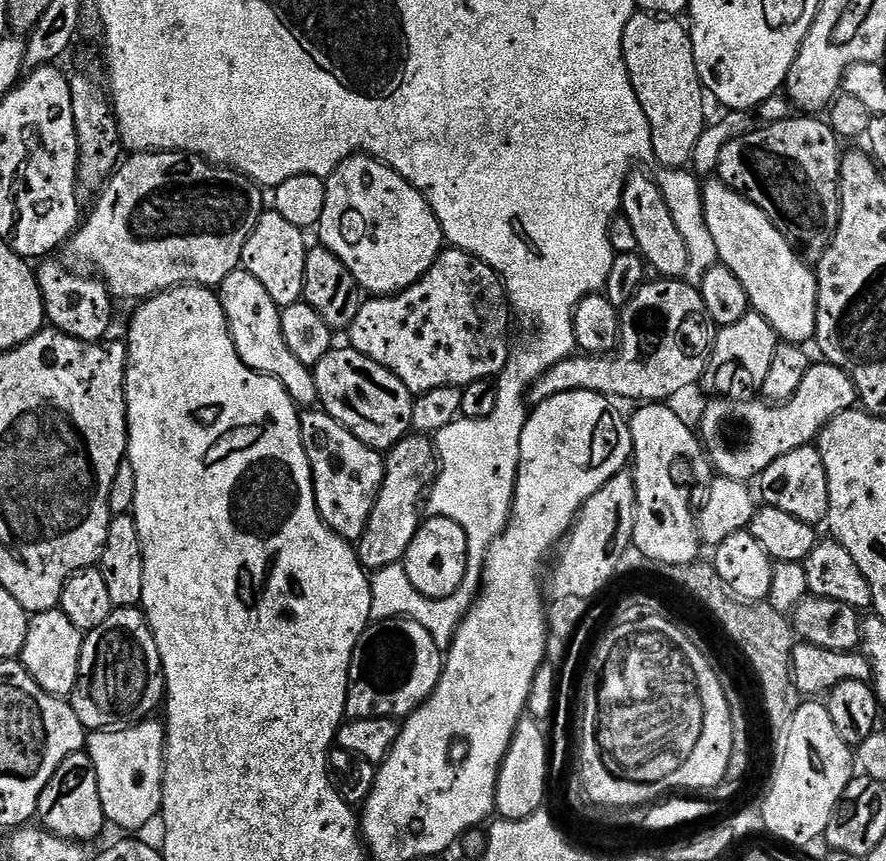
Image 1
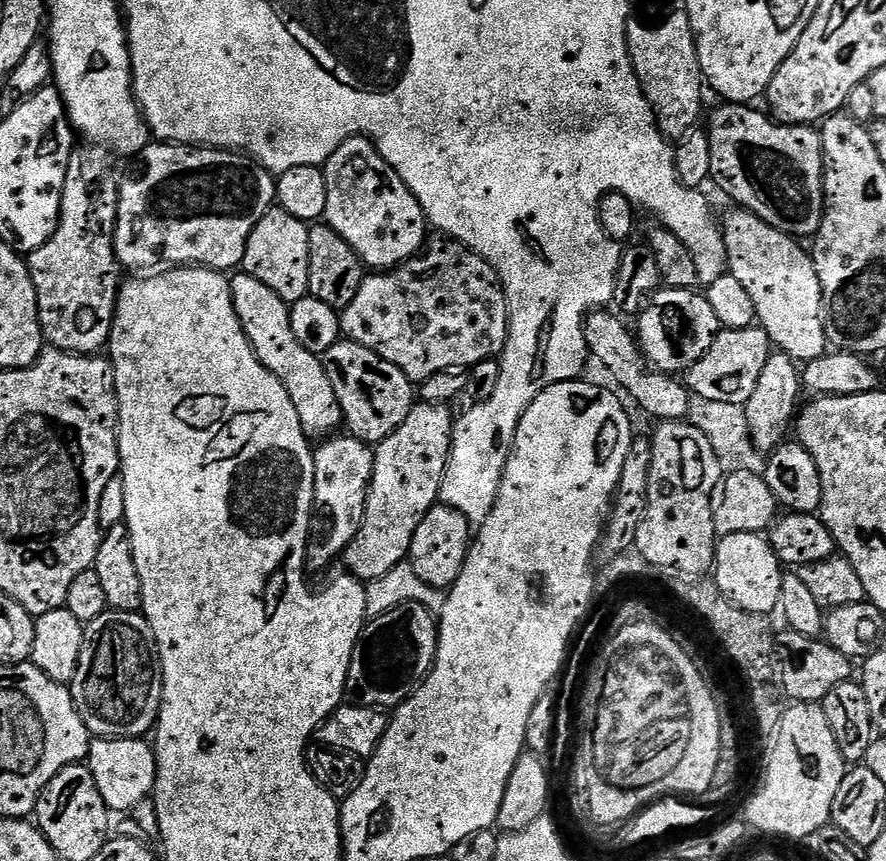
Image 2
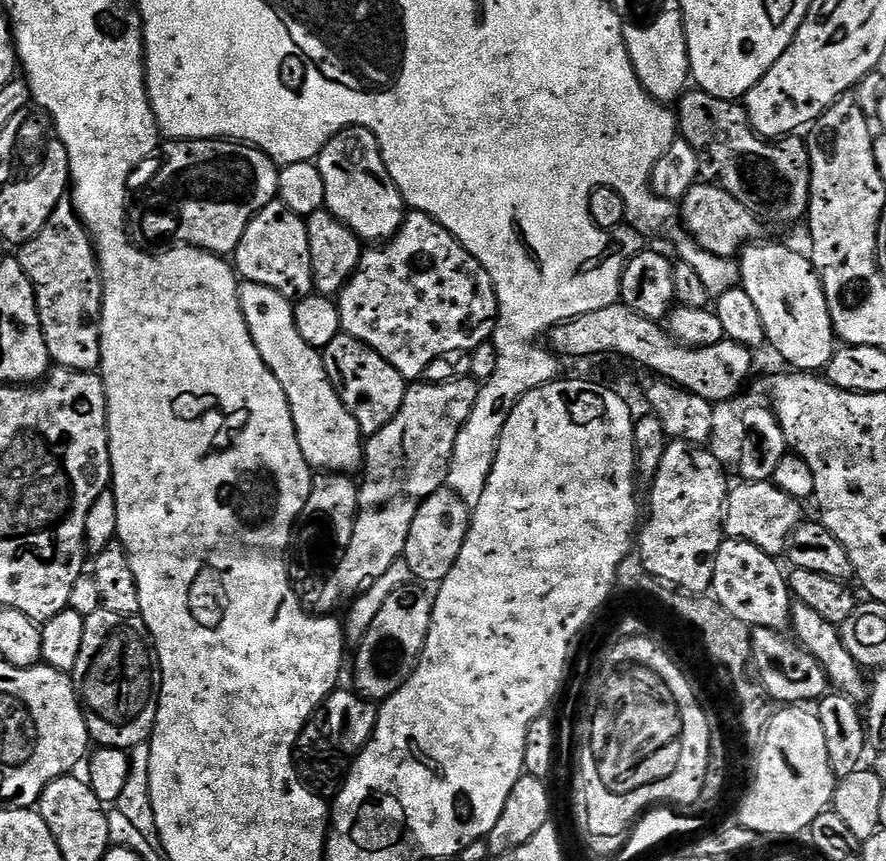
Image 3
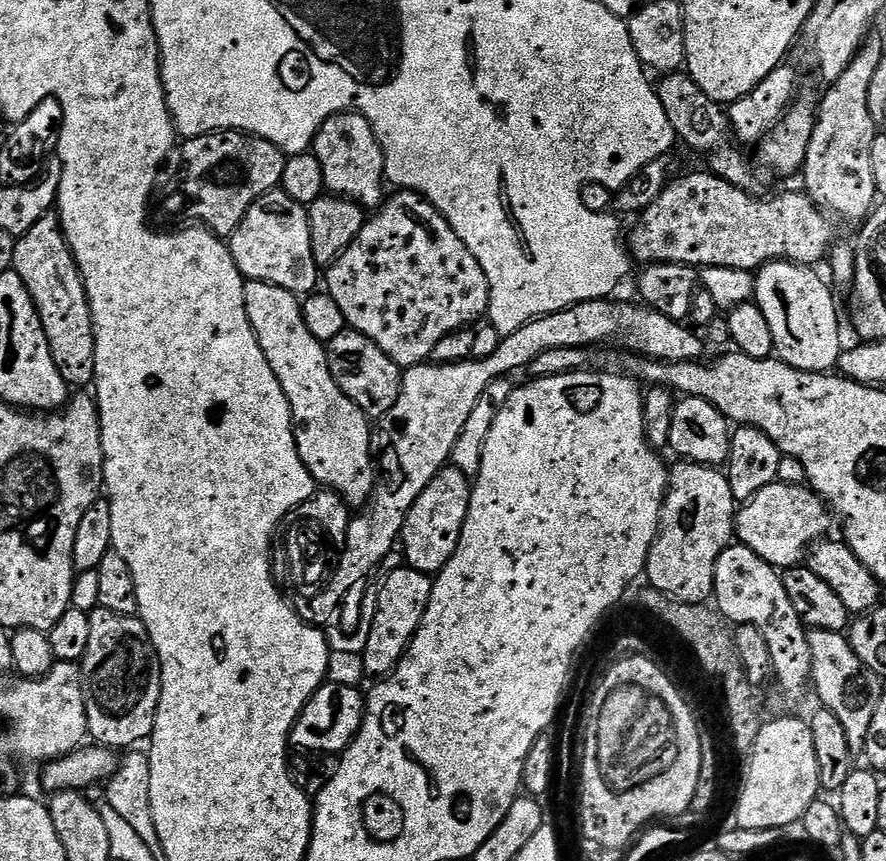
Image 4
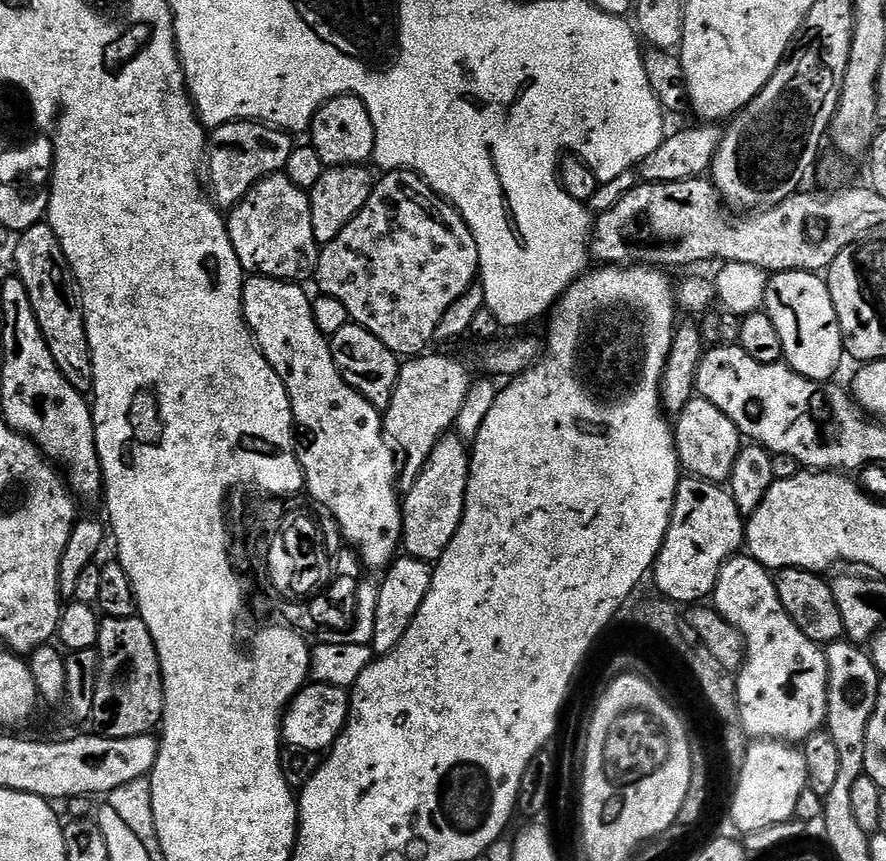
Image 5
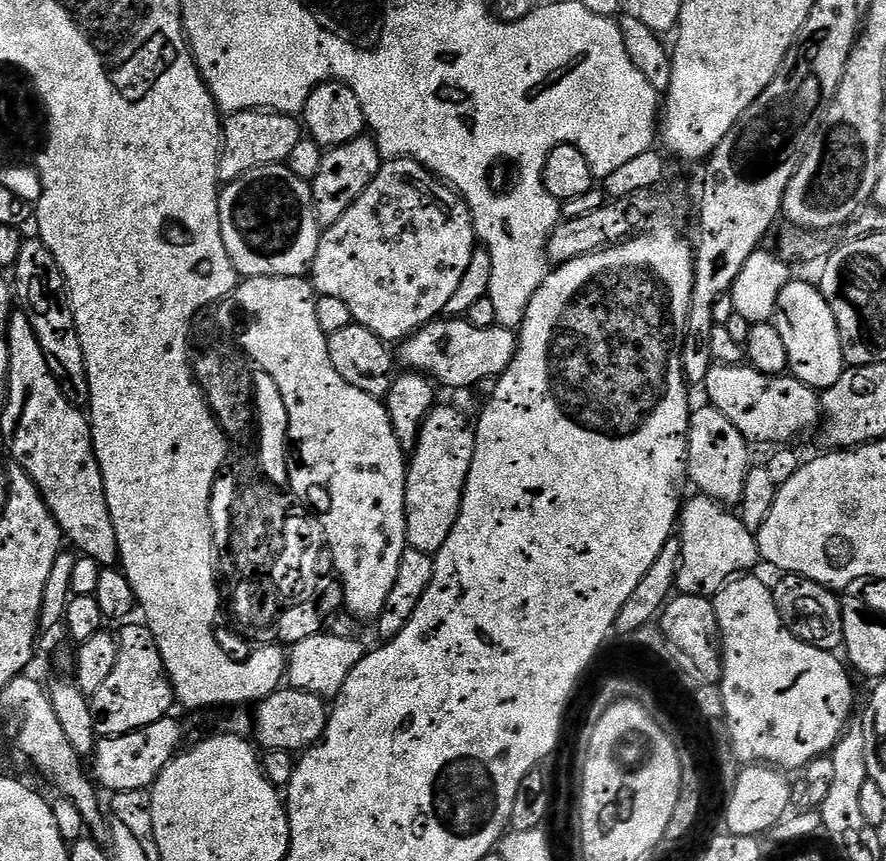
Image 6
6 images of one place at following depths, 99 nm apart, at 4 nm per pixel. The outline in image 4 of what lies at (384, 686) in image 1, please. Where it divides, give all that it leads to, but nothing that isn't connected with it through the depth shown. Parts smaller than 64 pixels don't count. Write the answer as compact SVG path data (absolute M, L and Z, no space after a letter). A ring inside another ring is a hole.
M407 566L394 569L383 579L385 580L376 588L377 608L374 610L370 636L362 655L364 674L368 678L383 678L395 670L398 662L408 652L410 642L422 622L422 614L426 614L432 593L433 577Z

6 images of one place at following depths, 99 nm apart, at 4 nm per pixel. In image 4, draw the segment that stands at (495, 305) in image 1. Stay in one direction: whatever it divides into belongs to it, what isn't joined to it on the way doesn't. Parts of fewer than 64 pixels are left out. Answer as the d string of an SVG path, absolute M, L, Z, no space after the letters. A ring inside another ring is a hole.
M407 190L393 193L365 219L348 249L327 265L326 291L338 302L338 310L342 310L344 323L351 331L370 338L382 354L405 369L425 363L446 334L475 325L487 313L488 283L478 258L466 250L466 242L454 234L450 222L430 201Z

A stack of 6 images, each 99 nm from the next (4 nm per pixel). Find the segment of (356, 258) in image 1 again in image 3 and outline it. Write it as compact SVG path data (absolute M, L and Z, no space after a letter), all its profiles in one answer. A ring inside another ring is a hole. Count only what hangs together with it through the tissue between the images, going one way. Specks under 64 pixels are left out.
M347 128L334 134L314 163L326 185L324 207L334 214L334 218L341 220L361 241L387 242L392 239L402 226L406 205L398 186L394 186L394 178L390 178L378 142L370 130Z

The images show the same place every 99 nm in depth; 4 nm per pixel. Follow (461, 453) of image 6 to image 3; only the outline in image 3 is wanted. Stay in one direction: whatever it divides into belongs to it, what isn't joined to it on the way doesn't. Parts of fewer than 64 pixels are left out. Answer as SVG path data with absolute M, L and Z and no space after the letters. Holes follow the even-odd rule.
M447 486L439 488L430 494L430 498L420 503L418 514L414 514L414 522L410 522L410 534L406 538L403 558L421 585L439 585L446 574L450 574L450 566L454 566L454 558L458 558L462 542L466 542L469 519L470 505L462 502L462 498L458 498L458 494Z

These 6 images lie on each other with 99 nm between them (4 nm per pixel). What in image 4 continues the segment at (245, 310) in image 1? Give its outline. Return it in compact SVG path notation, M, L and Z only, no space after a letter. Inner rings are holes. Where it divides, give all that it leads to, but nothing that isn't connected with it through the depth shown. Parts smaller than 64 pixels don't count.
M250 280L244 286L244 305L250 318L250 326L258 338L258 346L262 346L262 354L266 354L266 362L270 362L270 370L274 370L274 378L282 386L282 394L286 394L286 402L290 402L292 423L296 433L298 454L315 478L317 485L337 492L348 503L349 509L360 510L372 499L372 488L376 485L376 466L372 451L372 429L369 417L365 416L346 394L334 382L334 374L330 374L328 350L325 341L314 338L310 334L306 322L302 318L301 301L296 293L282 286L267 284L261 280Z

